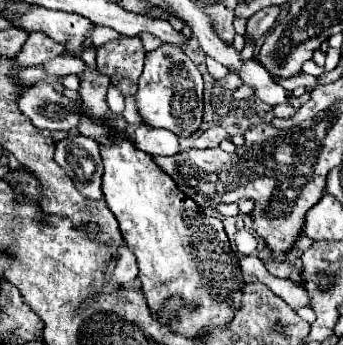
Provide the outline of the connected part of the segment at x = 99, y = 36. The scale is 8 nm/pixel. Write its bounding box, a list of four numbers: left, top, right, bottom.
[92,26,122,46]

